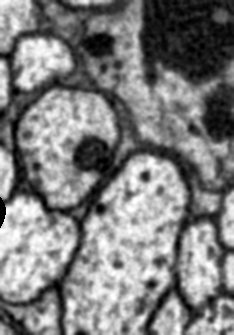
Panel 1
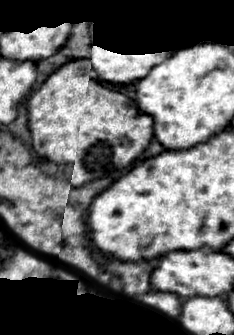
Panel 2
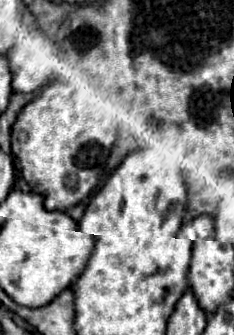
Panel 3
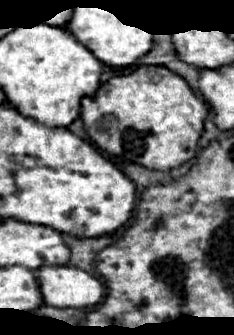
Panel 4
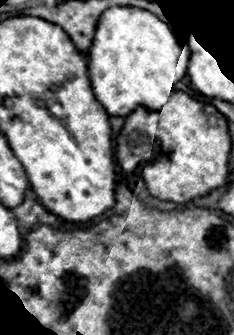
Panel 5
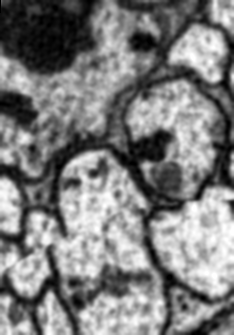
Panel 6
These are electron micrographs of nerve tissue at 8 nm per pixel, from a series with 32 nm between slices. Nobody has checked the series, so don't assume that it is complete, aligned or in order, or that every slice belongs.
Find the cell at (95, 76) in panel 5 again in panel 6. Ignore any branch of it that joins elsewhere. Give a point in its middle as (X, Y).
(203, 244)

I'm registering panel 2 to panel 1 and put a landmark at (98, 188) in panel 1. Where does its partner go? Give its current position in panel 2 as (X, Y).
(132, 165)

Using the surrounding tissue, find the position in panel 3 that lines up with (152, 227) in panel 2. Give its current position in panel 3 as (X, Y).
(156, 213)

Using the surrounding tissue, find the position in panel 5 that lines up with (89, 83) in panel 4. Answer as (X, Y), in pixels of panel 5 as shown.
(156, 101)

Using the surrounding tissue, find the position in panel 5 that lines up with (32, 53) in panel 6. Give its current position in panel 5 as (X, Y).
(126, 301)

